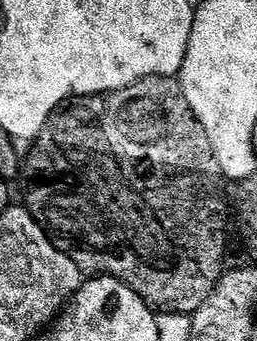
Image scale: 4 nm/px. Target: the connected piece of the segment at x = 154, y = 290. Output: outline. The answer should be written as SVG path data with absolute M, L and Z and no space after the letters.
M148 76L131 86L114 92L100 92L94 96L74 96L71 101L57 107L53 115L39 129L38 140L33 144L33 153L24 161L23 176L30 180L25 192L24 207L33 219L45 229L60 252L65 252L85 274L114 276L134 288L154 309L165 314L192 314L207 302L215 290L225 264L225 220L221 217L221 200L205 185L205 176L215 172L215 161L210 151L209 139L203 125L193 116L189 104L181 93L181 84L167 76Z

